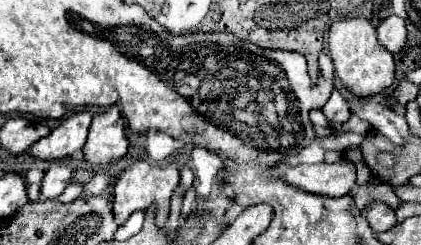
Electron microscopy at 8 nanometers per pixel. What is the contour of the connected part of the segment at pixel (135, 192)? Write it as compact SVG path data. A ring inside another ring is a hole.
M147 161L131 163L121 173L121 177L117 179L115 189L113 189L113 213L115 213L117 225L125 225L125 221L129 219L129 215L133 211L139 211L139 209L145 211L151 205L155 205L157 207L155 213L159 217L159 227L163 227L167 217L169 217L169 211L165 213L165 205L161 205L161 201L167 201L169 207L171 207L171 197L173 197L173 191L175 191L177 185L179 185L177 163L167 163L165 167L159 167L159 165L153 165L153 163L147 163Z

